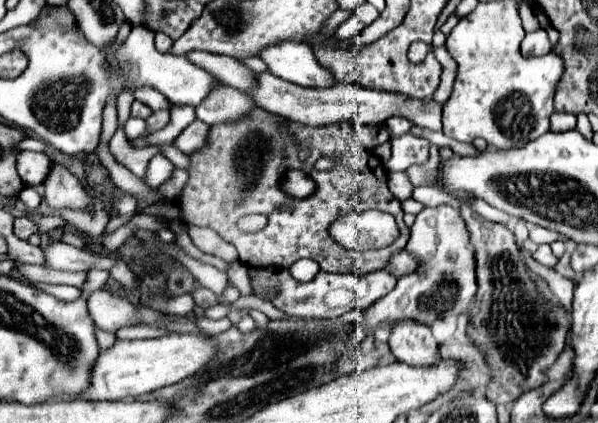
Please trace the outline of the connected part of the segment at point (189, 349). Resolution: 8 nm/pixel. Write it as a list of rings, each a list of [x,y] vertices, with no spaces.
[[[173,333],[157,339],[115,339],[113,347],[101,349],[99,357],[93,363],[89,375],[89,387],[75,397],[67,399],[95,399],[95,401],[115,401],[127,397],[141,397],[159,387],[177,383],[193,373],[197,373],[203,365],[207,365],[215,355],[215,343],[211,337],[193,335],[193,333]]]

